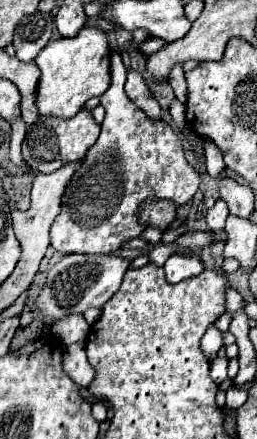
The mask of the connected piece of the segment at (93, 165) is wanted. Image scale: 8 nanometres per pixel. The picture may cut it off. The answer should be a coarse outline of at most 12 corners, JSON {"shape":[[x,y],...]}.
{"shape":[[111,53],[101,135],[73,173],[51,245],[115,253],[147,199],[193,199],[181,137],[125,95]]}

